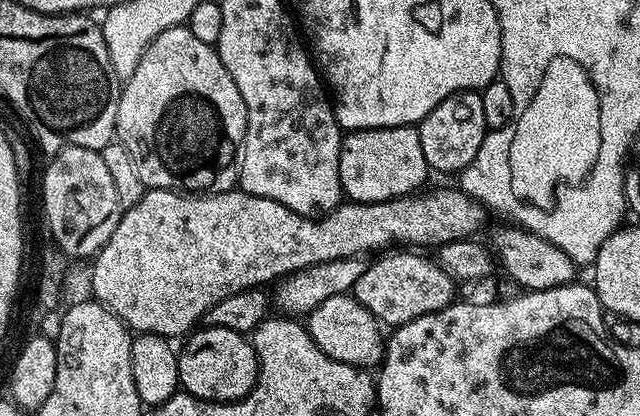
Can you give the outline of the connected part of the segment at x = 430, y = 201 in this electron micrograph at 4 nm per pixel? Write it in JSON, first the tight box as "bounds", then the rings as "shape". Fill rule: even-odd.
{"bounds":[91,187,490,339],"shape":[[[459,187],[453,189],[436,189],[433,193],[417,192],[415,195],[406,197],[395,197],[389,201],[379,201],[378,203],[362,203],[353,201],[342,203],[334,211],[325,213],[322,217],[303,217],[290,207],[282,207],[282,203],[274,203],[274,199],[262,199],[258,195],[250,195],[239,191],[229,191],[227,193],[210,193],[207,195],[185,195],[183,192],[174,189],[148,189],[138,199],[138,203],[127,206],[121,212],[118,227],[114,227],[114,235],[103,245],[100,252],[96,254],[92,265],[92,293],[91,296],[100,304],[105,305],[108,310],[116,315],[116,318],[125,325],[133,334],[153,333],[162,335],[169,339],[183,338],[191,334],[203,322],[206,311],[214,307],[214,303],[222,303],[222,299],[230,299],[230,295],[238,295],[238,291],[243,289],[255,289],[267,286],[267,281],[275,282],[283,279],[290,273],[297,273],[299,269],[310,267],[314,263],[330,263],[334,259],[343,257],[359,257],[361,255],[375,254],[377,251],[388,251],[393,247],[424,247],[420,245],[433,245],[439,247],[451,241],[466,241],[477,236],[476,232],[484,225],[484,220],[490,217],[489,210],[470,195],[466,195]]]}

